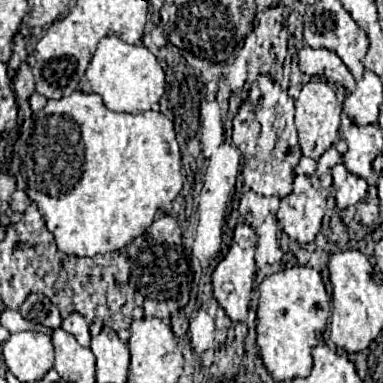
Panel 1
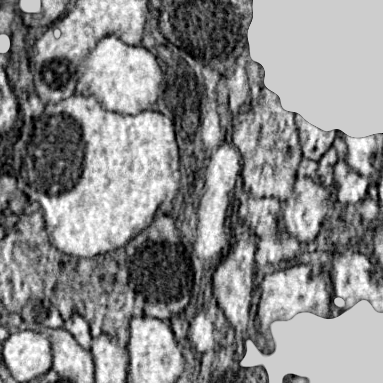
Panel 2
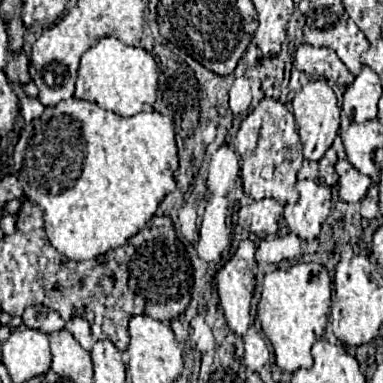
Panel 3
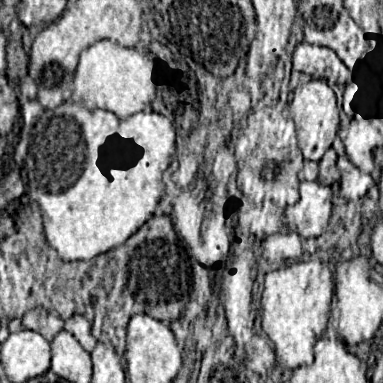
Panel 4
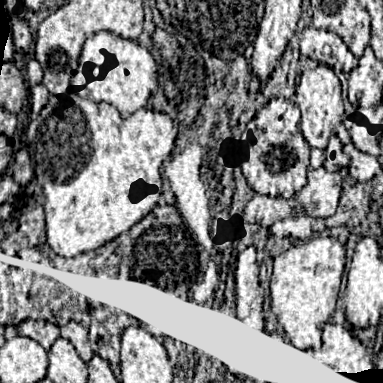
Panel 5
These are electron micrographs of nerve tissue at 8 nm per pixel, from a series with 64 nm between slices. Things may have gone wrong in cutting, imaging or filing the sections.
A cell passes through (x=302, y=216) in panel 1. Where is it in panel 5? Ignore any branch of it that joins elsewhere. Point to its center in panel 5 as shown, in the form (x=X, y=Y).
(x=319, y=199)

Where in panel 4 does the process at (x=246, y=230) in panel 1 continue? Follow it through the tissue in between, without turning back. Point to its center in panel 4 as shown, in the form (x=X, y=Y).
(x=238, y=279)

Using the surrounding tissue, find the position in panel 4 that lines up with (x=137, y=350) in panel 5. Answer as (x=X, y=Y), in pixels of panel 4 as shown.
(x=143, y=338)

